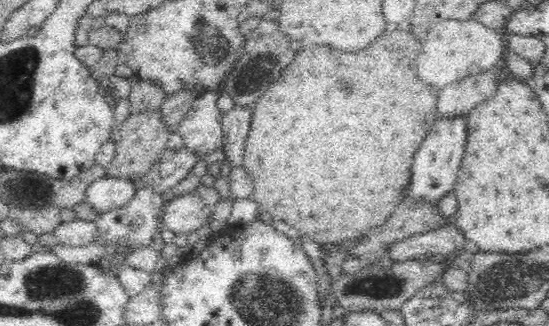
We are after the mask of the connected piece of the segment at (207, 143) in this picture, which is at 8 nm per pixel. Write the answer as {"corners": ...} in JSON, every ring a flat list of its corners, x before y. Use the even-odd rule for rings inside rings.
{"corners":[[218,91,200,94,176,130,183,138,184,147,200,156,223,148,221,120,225,113,216,107,219,95]]}

